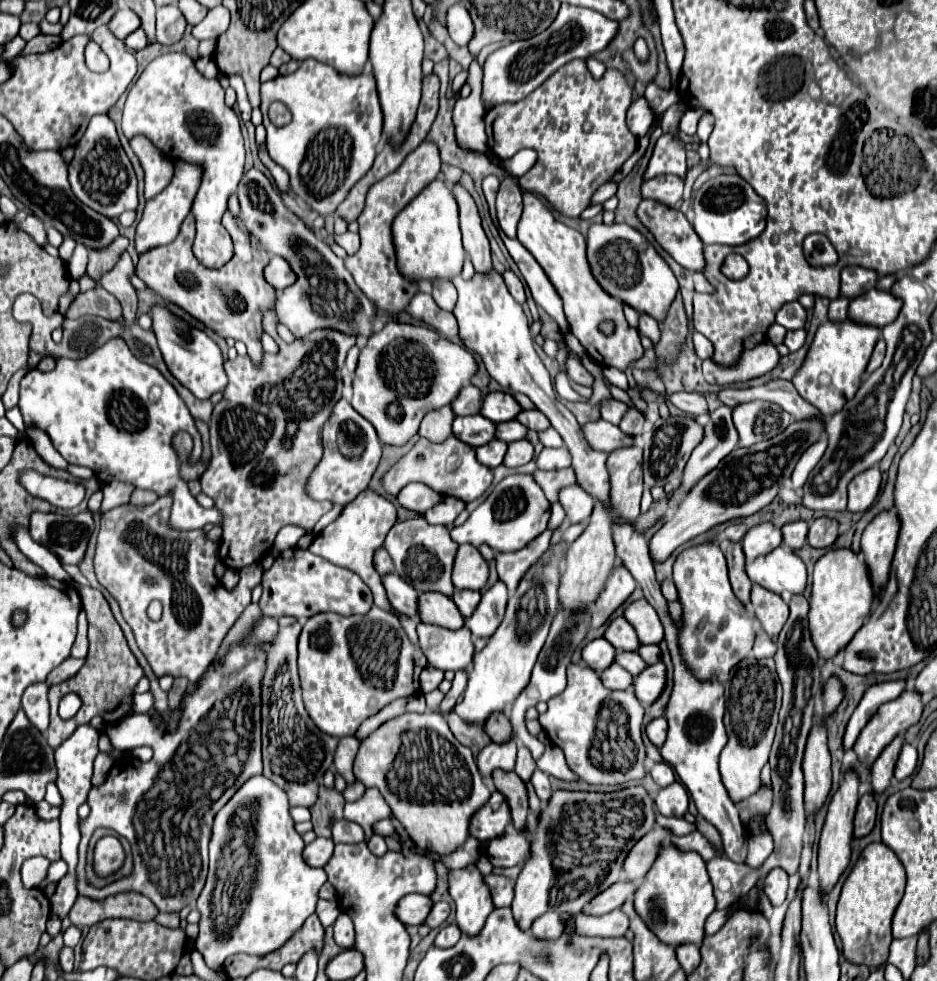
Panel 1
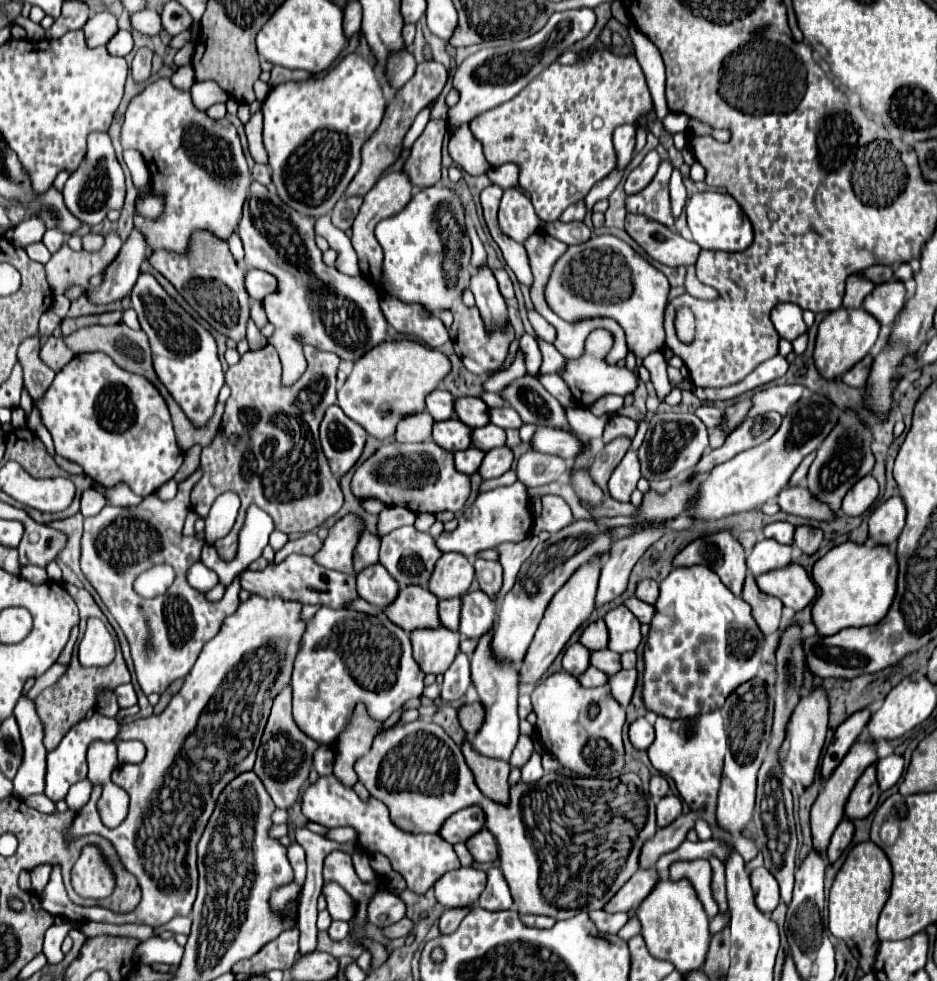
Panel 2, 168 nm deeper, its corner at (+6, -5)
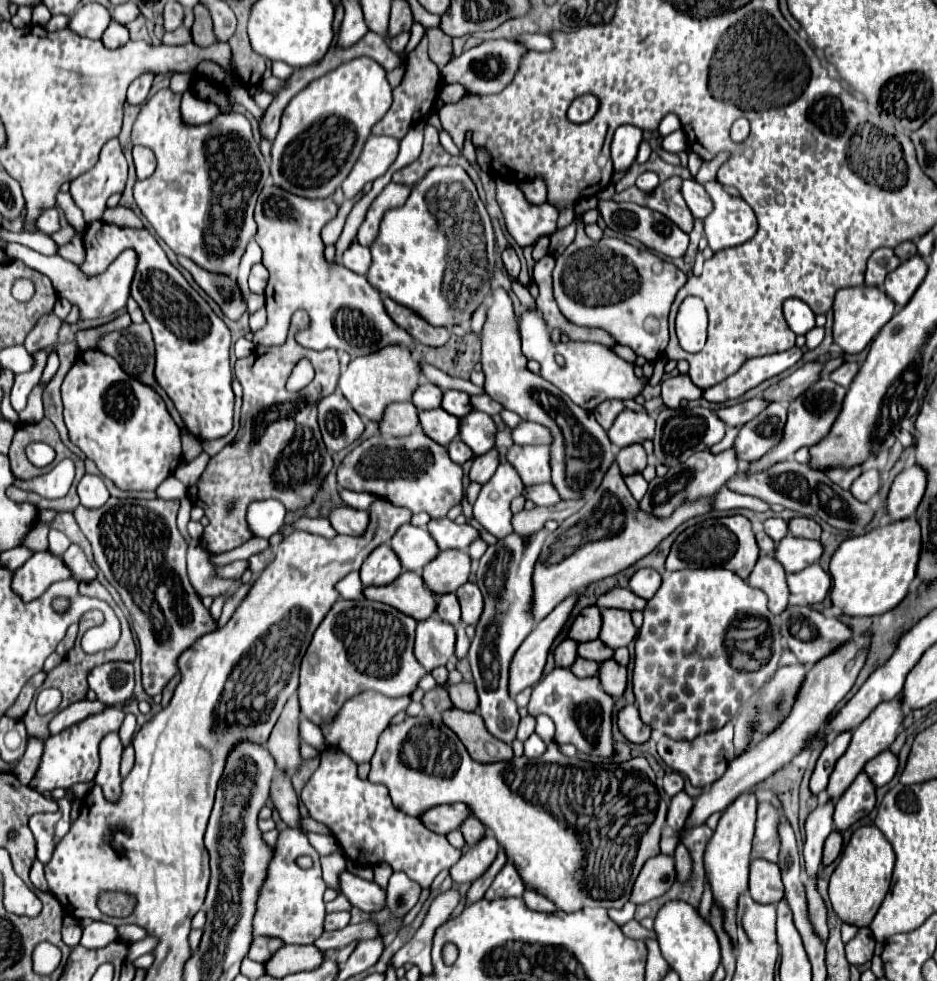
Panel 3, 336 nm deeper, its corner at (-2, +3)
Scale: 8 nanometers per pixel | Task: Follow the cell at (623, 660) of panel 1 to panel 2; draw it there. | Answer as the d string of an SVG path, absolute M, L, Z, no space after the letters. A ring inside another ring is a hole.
M600 650L600 652L592 652L590 656L590 664L598 670L602 670L604 674L616 674L622 666L620 666L620 656L610 652L610 650Z

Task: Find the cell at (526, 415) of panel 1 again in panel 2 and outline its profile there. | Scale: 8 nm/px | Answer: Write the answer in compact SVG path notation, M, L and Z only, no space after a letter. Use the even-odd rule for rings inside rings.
M508 406L488 408L488 416L490 416L490 422L500 428L520 428L522 426L522 420L518 420L518 414L514 414L514 410L510 410Z

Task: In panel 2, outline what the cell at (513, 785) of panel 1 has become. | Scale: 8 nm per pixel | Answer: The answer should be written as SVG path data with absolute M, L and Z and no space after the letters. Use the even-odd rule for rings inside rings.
M468 740L462 742L462 754L468 760L468 768L472 770L478 788L496 802L508 802L510 764L478 754Z

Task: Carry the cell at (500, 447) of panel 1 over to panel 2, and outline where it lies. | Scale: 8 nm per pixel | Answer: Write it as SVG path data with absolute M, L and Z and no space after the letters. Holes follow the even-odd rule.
M468 448L468 450L454 454L454 466L462 474L474 474L478 470L480 462L482 462L482 452L474 450L474 448Z

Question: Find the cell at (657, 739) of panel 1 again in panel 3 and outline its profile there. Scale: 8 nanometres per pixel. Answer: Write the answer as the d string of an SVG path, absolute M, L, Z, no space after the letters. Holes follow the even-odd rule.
M626 706L618 712L618 728L626 736L626 740L634 744L644 744L650 740L652 730L638 718L636 706Z

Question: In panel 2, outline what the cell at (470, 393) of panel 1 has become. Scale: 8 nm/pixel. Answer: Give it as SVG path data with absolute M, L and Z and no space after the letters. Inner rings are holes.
M432 390L426 396L426 410L428 414L438 420L448 420L454 416L454 398L448 390Z

